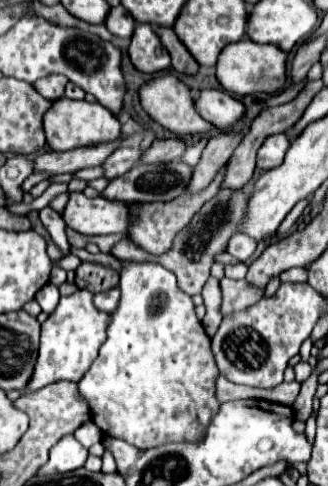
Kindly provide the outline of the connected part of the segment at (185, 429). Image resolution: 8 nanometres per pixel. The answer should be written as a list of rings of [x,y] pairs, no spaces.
[[[123,262],[123,270],[121,270],[121,280],[119,280],[119,288],[121,288],[121,300],[119,306],[115,308],[115,312],[111,314],[111,322],[107,328],[107,340],[99,350],[99,356],[95,358],[95,362],[91,364],[91,368],[85,372],[85,376],[79,382],[79,392],[89,400],[91,404],[91,418],[93,422],[111,438],[121,438],[141,450],[145,448],[153,448],[157,444],[163,442],[173,442],[173,440],[199,440],[201,432],[205,432],[205,424],[209,424],[209,420],[213,418],[213,414],[219,408],[219,402],[215,400],[215,380],[217,380],[217,366],[209,348],[209,336],[205,334],[201,322],[195,316],[195,304],[191,300],[189,294],[185,294],[179,284],[177,284],[177,276],[163,268],[161,264],[153,264],[153,262],[145,262],[145,264],[135,264],[135,262]]]

